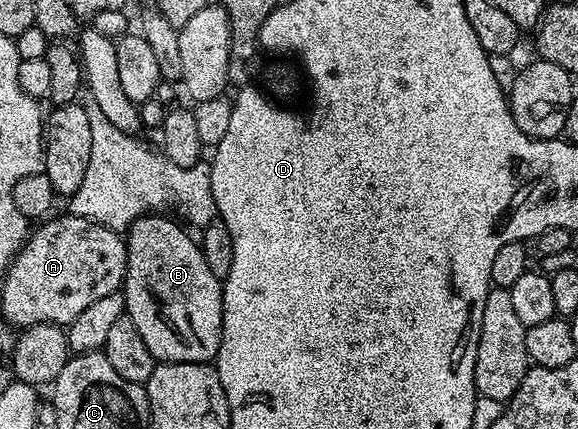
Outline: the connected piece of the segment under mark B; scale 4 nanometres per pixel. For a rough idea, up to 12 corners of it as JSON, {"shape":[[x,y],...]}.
{"shape":[[166,215],[125,230],[125,316],[159,362],[210,363],[222,281]]}

